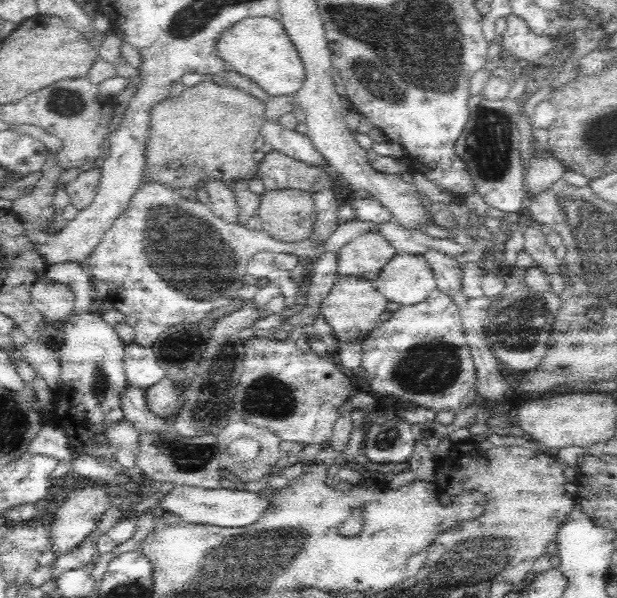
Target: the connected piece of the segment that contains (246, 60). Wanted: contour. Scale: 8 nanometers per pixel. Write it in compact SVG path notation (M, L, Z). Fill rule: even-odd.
M246 17L219 37L217 53L228 68L249 77L272 97L293 95L303 87L307 70L280 20L272 17Z

